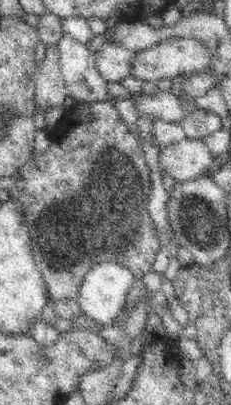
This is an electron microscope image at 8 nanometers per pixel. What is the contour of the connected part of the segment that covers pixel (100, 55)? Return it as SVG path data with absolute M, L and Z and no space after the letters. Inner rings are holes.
M105 43L94 54L97 73L107 83L120 83L125 77L128 77L134 55L114 43Z

